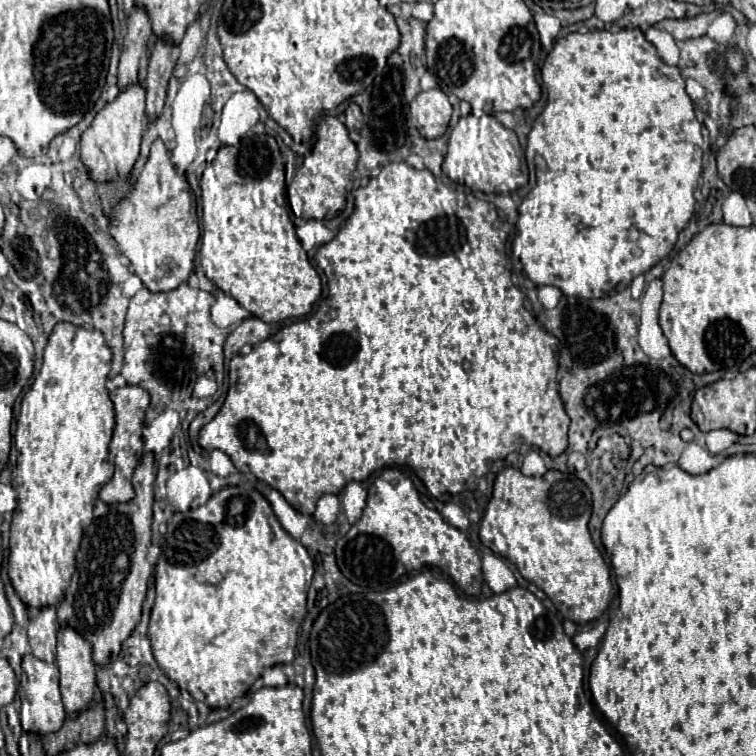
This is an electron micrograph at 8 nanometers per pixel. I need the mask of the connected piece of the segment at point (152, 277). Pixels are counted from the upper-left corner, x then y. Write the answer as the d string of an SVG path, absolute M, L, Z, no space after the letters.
M160 138L152 144L150 158L130 196L114 206L110 234L130 260L134 274L150 292L168 292L188 282L194 270L200 228L196 210L192 206L190 186L186 178L180 176L172 166L168 150Z

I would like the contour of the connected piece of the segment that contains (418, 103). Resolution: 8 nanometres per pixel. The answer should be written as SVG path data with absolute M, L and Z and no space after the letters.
M428 90L420 92L412 104L410 104L410 114L416 130L424 138L438 138L448 130L448 122L452 116L452 104L448 96L440 90Z

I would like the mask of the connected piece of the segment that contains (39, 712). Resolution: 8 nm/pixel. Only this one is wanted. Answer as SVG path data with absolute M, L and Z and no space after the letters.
M28 654L28 656L22 658L22 668L24 668L24 676L26 676L26 684L24 684L24 690L20 694L20 700L22 700L22 710L20 710L22 730L24 732L36 732L40 736L46 736L48 732L56 732L56 728L60 728L60 724L64 724L64 720L66 720L64 706L62 706L62 700L60 700L56 664L42 662L42 660L34 658L32 654Z

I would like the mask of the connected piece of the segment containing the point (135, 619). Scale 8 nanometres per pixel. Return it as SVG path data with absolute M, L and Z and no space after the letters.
M144 454L132 478L132 486L136 490L134 500L112 504L106 516L96 518L84 530L84 538L76 554L76 572L62 604L58 604L60 628L64 628L64 624L76 628L76 632L92 644L92 660L98 666L106 666L118 658L124 640L140 622L140 610L146 598L148 578L152 574L152 566L146 560L146 548L152 538L150 496L154 502L154 480L154 456Z

